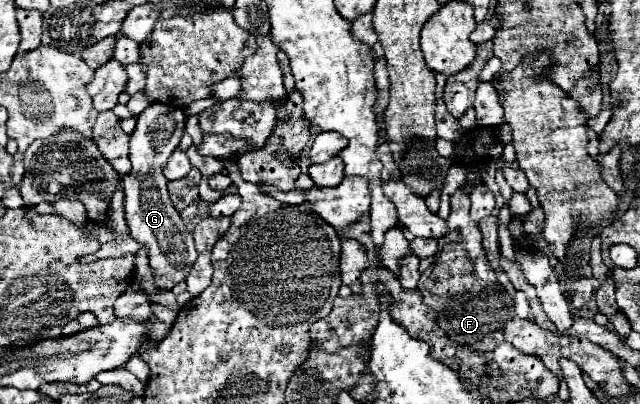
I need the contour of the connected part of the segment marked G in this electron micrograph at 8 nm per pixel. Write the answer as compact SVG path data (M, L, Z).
M162 103L148 105L138 115L136 129L130 137L132 173L128 173L122 179L124 193L126 193L126 199L124 199L126 223L128 223L130 235L148 251L152 277L158 291L170 291L180 281L186 281L186 275L190 273L198 257L194 249L192 231L188 229L180 213L172 205L168 189L166 189L166 177L162 175L162 167L166 159L178 147L180 137L184 133L184 119L186 115L178 107L170 107Z

